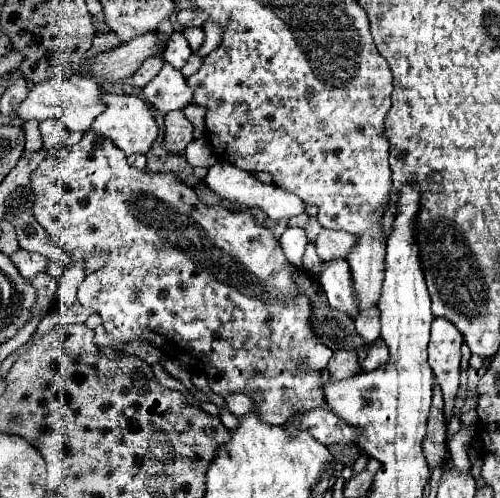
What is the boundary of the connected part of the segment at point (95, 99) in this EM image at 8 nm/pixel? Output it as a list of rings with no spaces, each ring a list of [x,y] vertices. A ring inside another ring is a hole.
[[[73,75],[71,79],[49,79],[45,83],[37,83],[33,85],[33,89],[29,91],[29,97],[19,105],[17,109],[17,117],[27,121],[27,119],[49,119],[49,117],[59,117],[67,123],[69,131],[81,131],[85,133],[93,119],[105,111],[105,101],[103,101],[103,89],[101,85],[97,85],[95,81],[81,77],[81,75]]]

